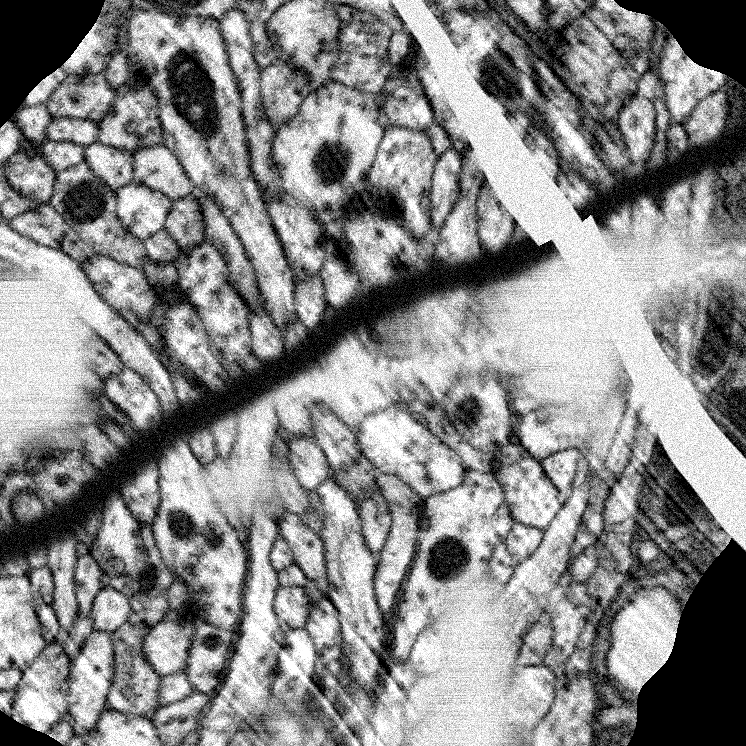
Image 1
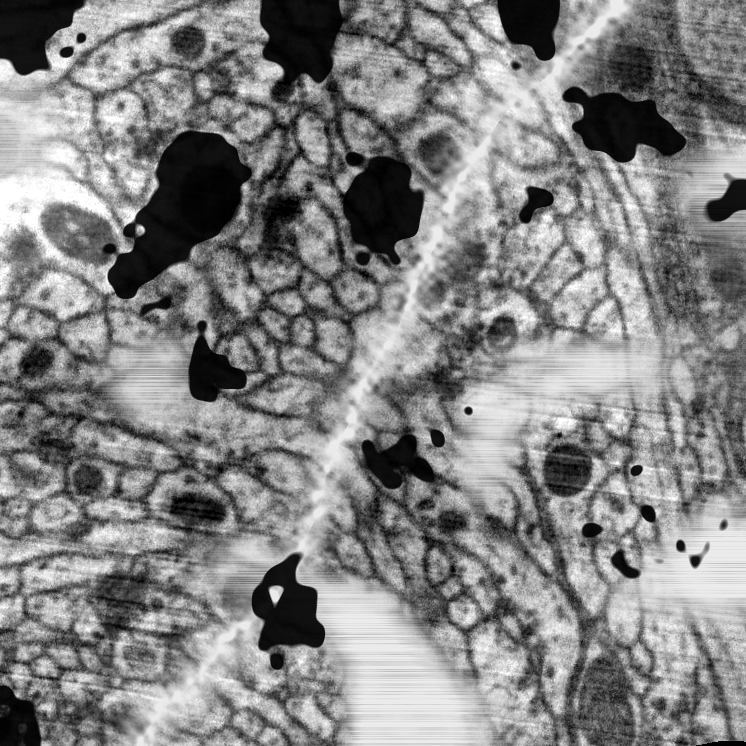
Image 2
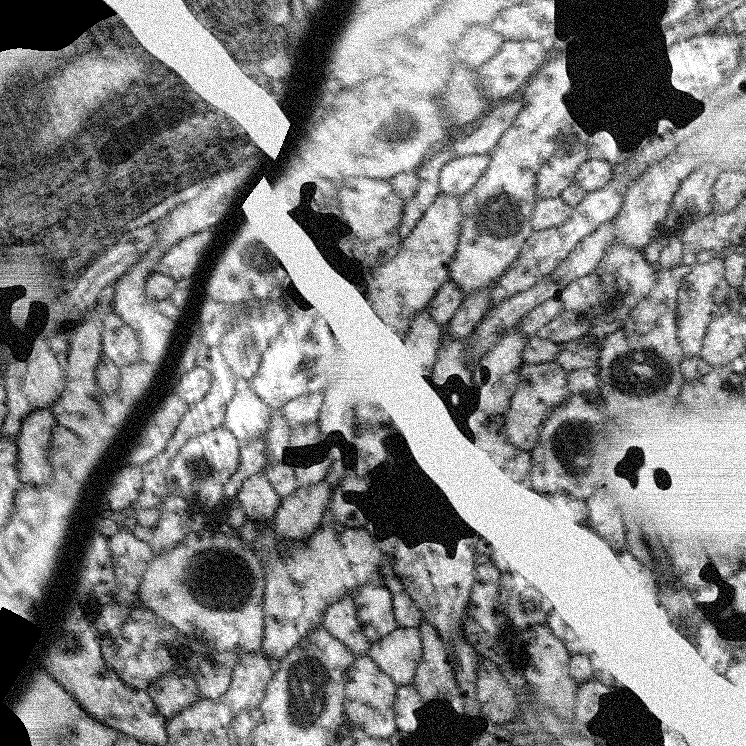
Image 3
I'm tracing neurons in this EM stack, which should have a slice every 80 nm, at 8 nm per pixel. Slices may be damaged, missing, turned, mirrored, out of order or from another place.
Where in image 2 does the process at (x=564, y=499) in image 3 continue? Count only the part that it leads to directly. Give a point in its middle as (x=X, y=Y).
(x=134, y=483)

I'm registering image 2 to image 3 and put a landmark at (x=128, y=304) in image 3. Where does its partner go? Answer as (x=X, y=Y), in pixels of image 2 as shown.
(x=558, y=167)

